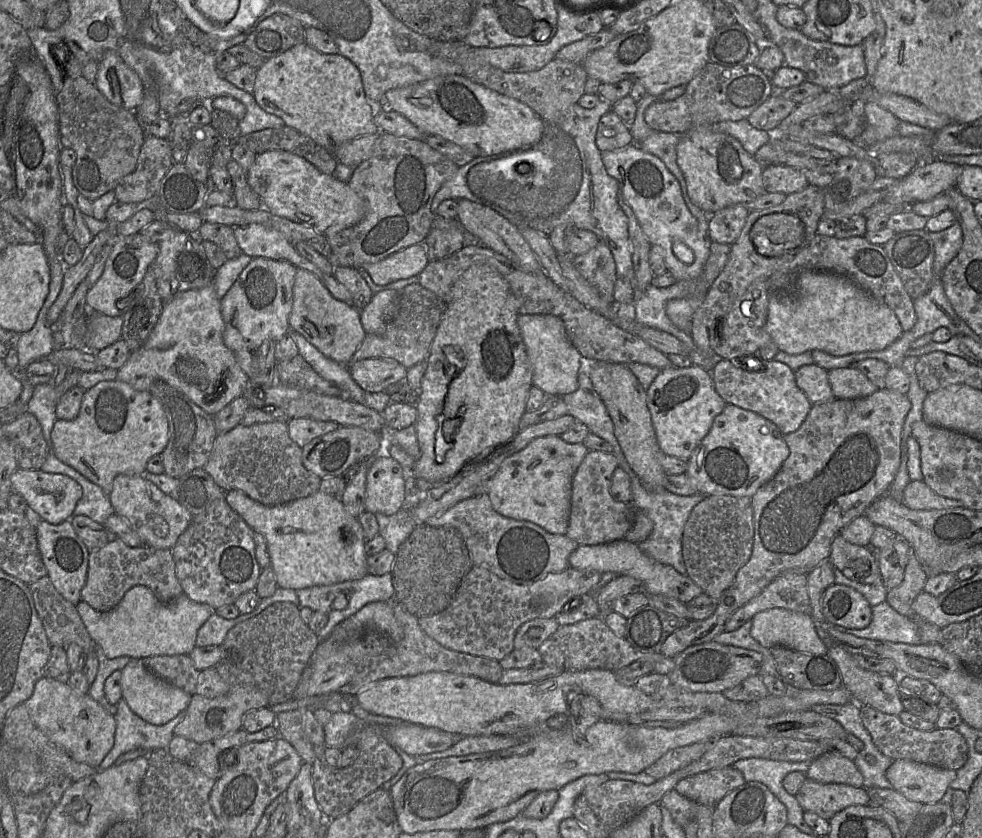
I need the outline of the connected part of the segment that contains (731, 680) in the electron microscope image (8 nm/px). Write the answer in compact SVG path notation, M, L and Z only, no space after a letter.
M715 641L688 647L673 659L675 667L668 677L674 685L691 692L710 693L722 693L750 676L760 675L763 660L759 652Z

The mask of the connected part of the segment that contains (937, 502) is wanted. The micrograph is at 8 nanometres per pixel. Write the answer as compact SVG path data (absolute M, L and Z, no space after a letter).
M911 480L904 489L901 502L913 510L964 507L961 501L938 495L924 481L920 480Z

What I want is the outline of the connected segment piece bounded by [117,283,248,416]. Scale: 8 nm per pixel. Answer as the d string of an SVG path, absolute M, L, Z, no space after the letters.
M211 283L210 285L200 289L192 289L192 290L179 292L175 294L170 300L165 302L155 327L149 334L145 343L139 349L130 352L127 362L123 367L121 367L118 370L117 380L128 384L129 386L131 386L133 389L137 391L149 391L151 385L155 381L163 380L166 383L168 383L170 386L183 392L191 401L193 401L206 413L214 416L215 414L220 412L224 407L230 404L233 400L235 400L239 396L242 396L242 393L246 388L246 383L248 381L248 377L246 376L246 373L242 370L242 368L238 364L234 353L229 348L227 348L224 344L223 341L224 328L225 325L221 314L221 299L218 298L216 294L214 283Z

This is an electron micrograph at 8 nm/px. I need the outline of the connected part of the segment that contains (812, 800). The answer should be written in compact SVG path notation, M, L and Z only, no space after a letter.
M809 778L805 779L795 798L804 811L815 813L828 821L849 806L872 805L865 787L824 784Z

